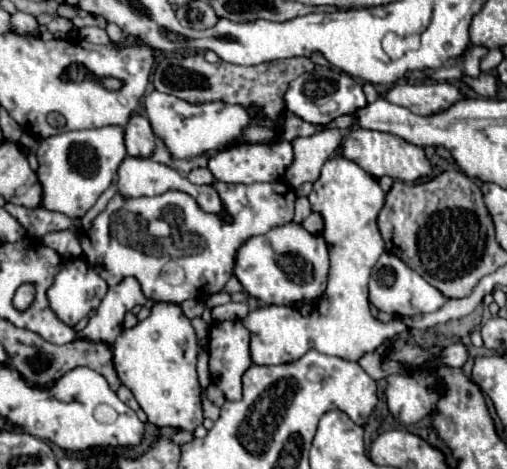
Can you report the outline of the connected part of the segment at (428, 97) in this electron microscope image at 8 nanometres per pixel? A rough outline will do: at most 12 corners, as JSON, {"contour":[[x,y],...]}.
{"contour":[[452,83],[397,84],[391,104],[427,116],[465,98]]}

